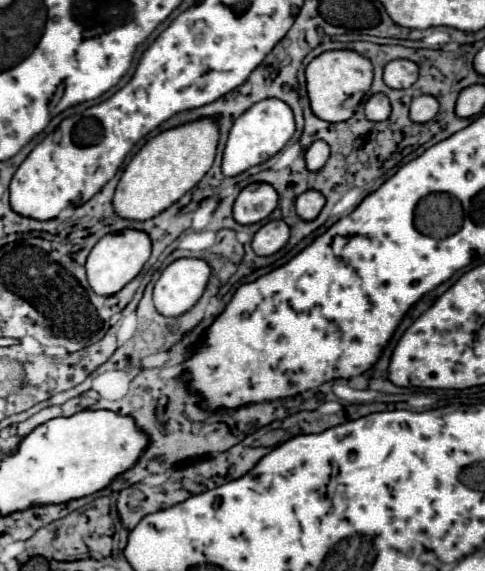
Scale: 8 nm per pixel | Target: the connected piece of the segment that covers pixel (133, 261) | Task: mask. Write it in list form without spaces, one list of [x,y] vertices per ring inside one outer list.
[[[122,230],[120,234],[106,234],[100,238],[100,242],[90,250],[86,260],[86,274],[90,288],[96,294],[116,294],[122,290],[144,266],[144,262],[150,258],[150,238],[142,230]]]

